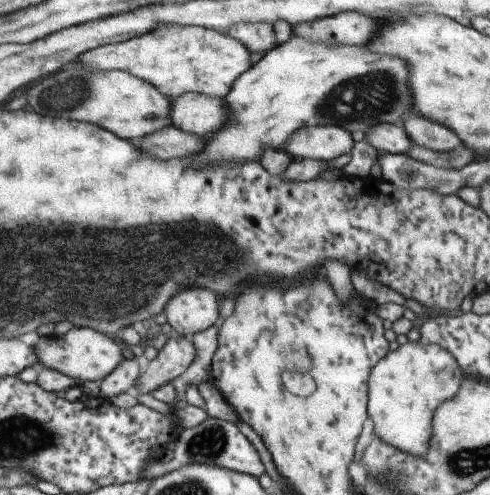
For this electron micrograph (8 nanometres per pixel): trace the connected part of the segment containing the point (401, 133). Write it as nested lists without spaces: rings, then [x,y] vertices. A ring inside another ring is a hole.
[[[378,124],[378,127],[367,131],[370,144],[382,153],[406,153],[415,145],[409,140],[407,132],[402,126]]]

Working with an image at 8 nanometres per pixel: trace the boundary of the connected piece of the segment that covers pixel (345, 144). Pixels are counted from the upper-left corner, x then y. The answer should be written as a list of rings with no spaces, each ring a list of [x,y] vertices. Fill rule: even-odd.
[[[314,126],[314,128],[302,128],[296,130],[290,140],[286,142],[286,152],[296,154],[296,158],[320,158],[320,160],[330,160],[349,153],[354,147],[354,140],[350,132],[338,126]]]

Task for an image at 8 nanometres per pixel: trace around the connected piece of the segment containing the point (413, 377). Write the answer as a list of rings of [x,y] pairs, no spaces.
[[[409,341],[393,346],[375,364],[368,379],[368,414],[372,418],[374,434],[405,454],[422,458],[432,438],[436,408],[458,394],[463,378],[454,355],[438,344]]]

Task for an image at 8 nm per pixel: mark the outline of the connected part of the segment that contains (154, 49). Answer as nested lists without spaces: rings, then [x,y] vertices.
[[[166,24],[156,26],[144,36],[134,36],[130,40],[106,44],[96,50],[86,50],[74,64],[86,70],[121,70],[132,76],[150,82],[164,96],[177,97],[186,92],[198,92],[210,96],[228,96],[235,83],[253,68],[251,53],[241,41],[226,33],[200,26],[180,26]]]

